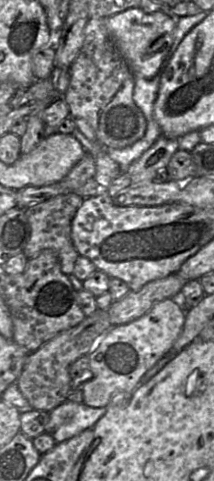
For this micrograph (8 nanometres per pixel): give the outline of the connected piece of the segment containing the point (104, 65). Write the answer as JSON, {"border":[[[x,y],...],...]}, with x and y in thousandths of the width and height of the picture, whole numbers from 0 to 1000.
{"border":[[[435,35],[397,58],[388,94],[327,137],[327,173],[299,195],[327,225],[327,241],[379,243],[411,252],[449,277],[458,293],[486,306],[579,308],[659,289],[687,270],[687,249],[621,208],[631,177],[626,150],[556,110],[495,52],[500,37]]]}

